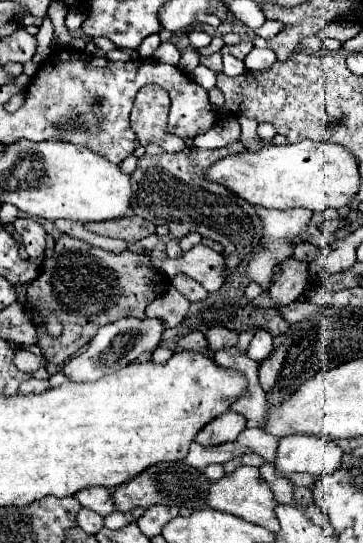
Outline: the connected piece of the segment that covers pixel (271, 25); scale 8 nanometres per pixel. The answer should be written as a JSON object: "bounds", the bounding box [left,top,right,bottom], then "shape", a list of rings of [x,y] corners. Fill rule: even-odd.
{"bounds":[255,20,283,40],"shape":[[[267,20],[261,28],[257,28],[257,30],[255,30],[255,34],[257,34],[257,36],[261,36],[261,38],[265,38],[265,40],[269,40],[269,38],[273,38],[281,28],[283,28],[283,24],[281,24],[281,22]]]}

